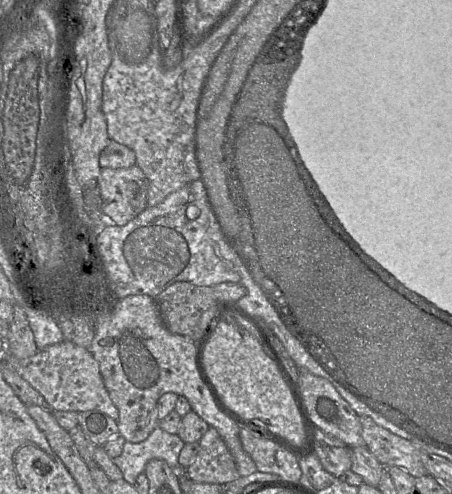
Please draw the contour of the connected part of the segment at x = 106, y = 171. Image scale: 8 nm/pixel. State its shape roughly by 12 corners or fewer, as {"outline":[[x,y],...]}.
{"outline":[[137,165],[101,168],[102,213],[126,225],[148,207]]}

